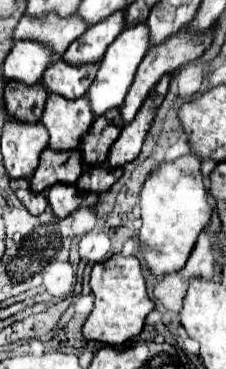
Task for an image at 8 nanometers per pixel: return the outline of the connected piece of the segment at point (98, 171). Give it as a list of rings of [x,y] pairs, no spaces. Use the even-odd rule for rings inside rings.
[[[93,166],[93,170],[83,170],[81,178],[77,180],[77,188],[93,190],[97,194],[109,190],[117,178],[123,174],[123,168],[109,168],[109,166]]]

